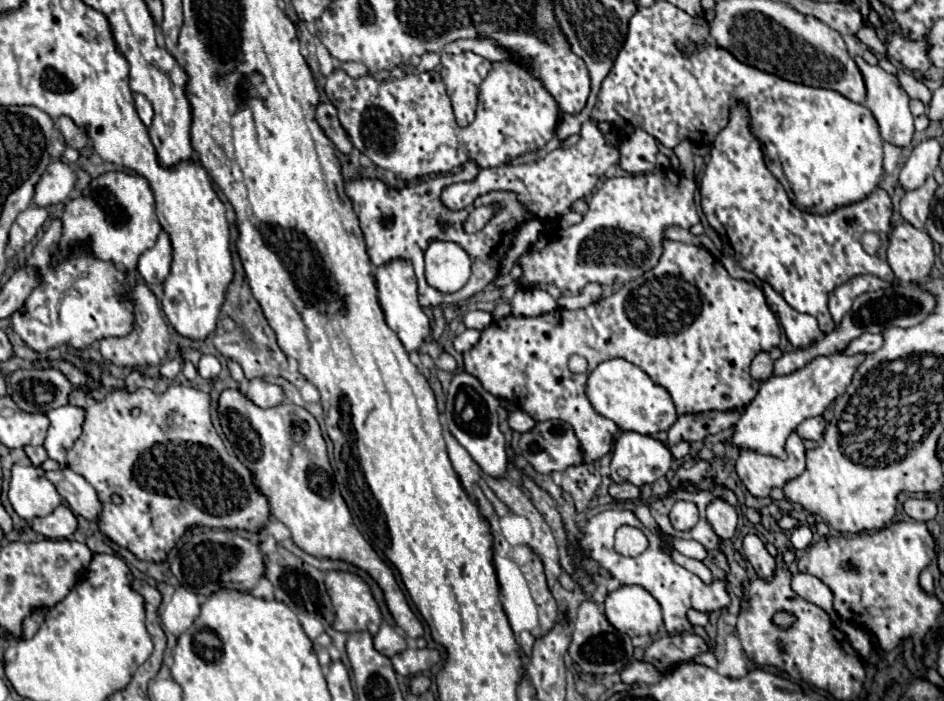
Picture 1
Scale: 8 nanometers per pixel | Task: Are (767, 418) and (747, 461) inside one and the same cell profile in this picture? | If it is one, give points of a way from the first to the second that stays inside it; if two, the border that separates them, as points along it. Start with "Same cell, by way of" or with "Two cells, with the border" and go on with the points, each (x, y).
Two cells, with the border (740, 449), (750, 449), (759, 452), (760, 454), (777, 456), (778, 458), (786, 459), (786, 453), (784, 450), (786, 440), (792, 432), (796, 431)

